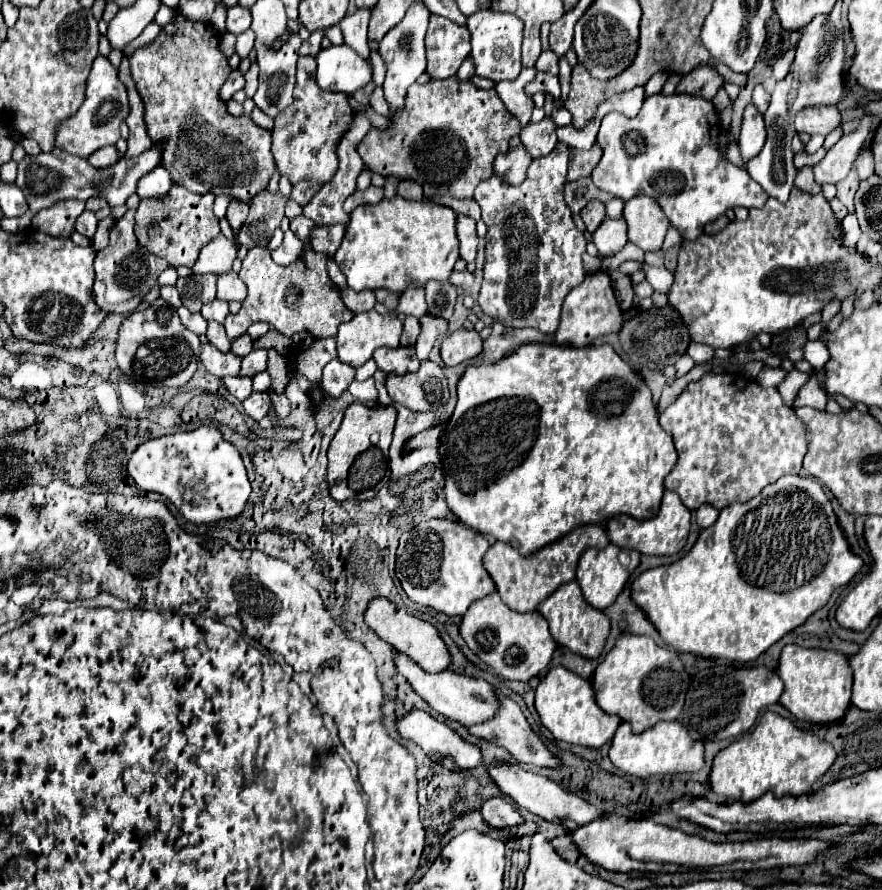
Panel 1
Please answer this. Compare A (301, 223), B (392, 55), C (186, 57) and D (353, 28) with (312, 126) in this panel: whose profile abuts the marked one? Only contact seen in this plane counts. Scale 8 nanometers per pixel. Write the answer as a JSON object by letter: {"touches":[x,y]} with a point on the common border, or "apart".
{"A":"apart","B":"apart","C":{"touches":[271,150]},"D":"apart"}

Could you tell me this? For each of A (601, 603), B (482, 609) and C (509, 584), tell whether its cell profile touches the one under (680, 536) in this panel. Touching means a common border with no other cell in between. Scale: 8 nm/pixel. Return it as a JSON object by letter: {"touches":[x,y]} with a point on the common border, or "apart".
{"A":{"touches":[616,545]},"B":"apart","C":{"touches":[606,534]}}

